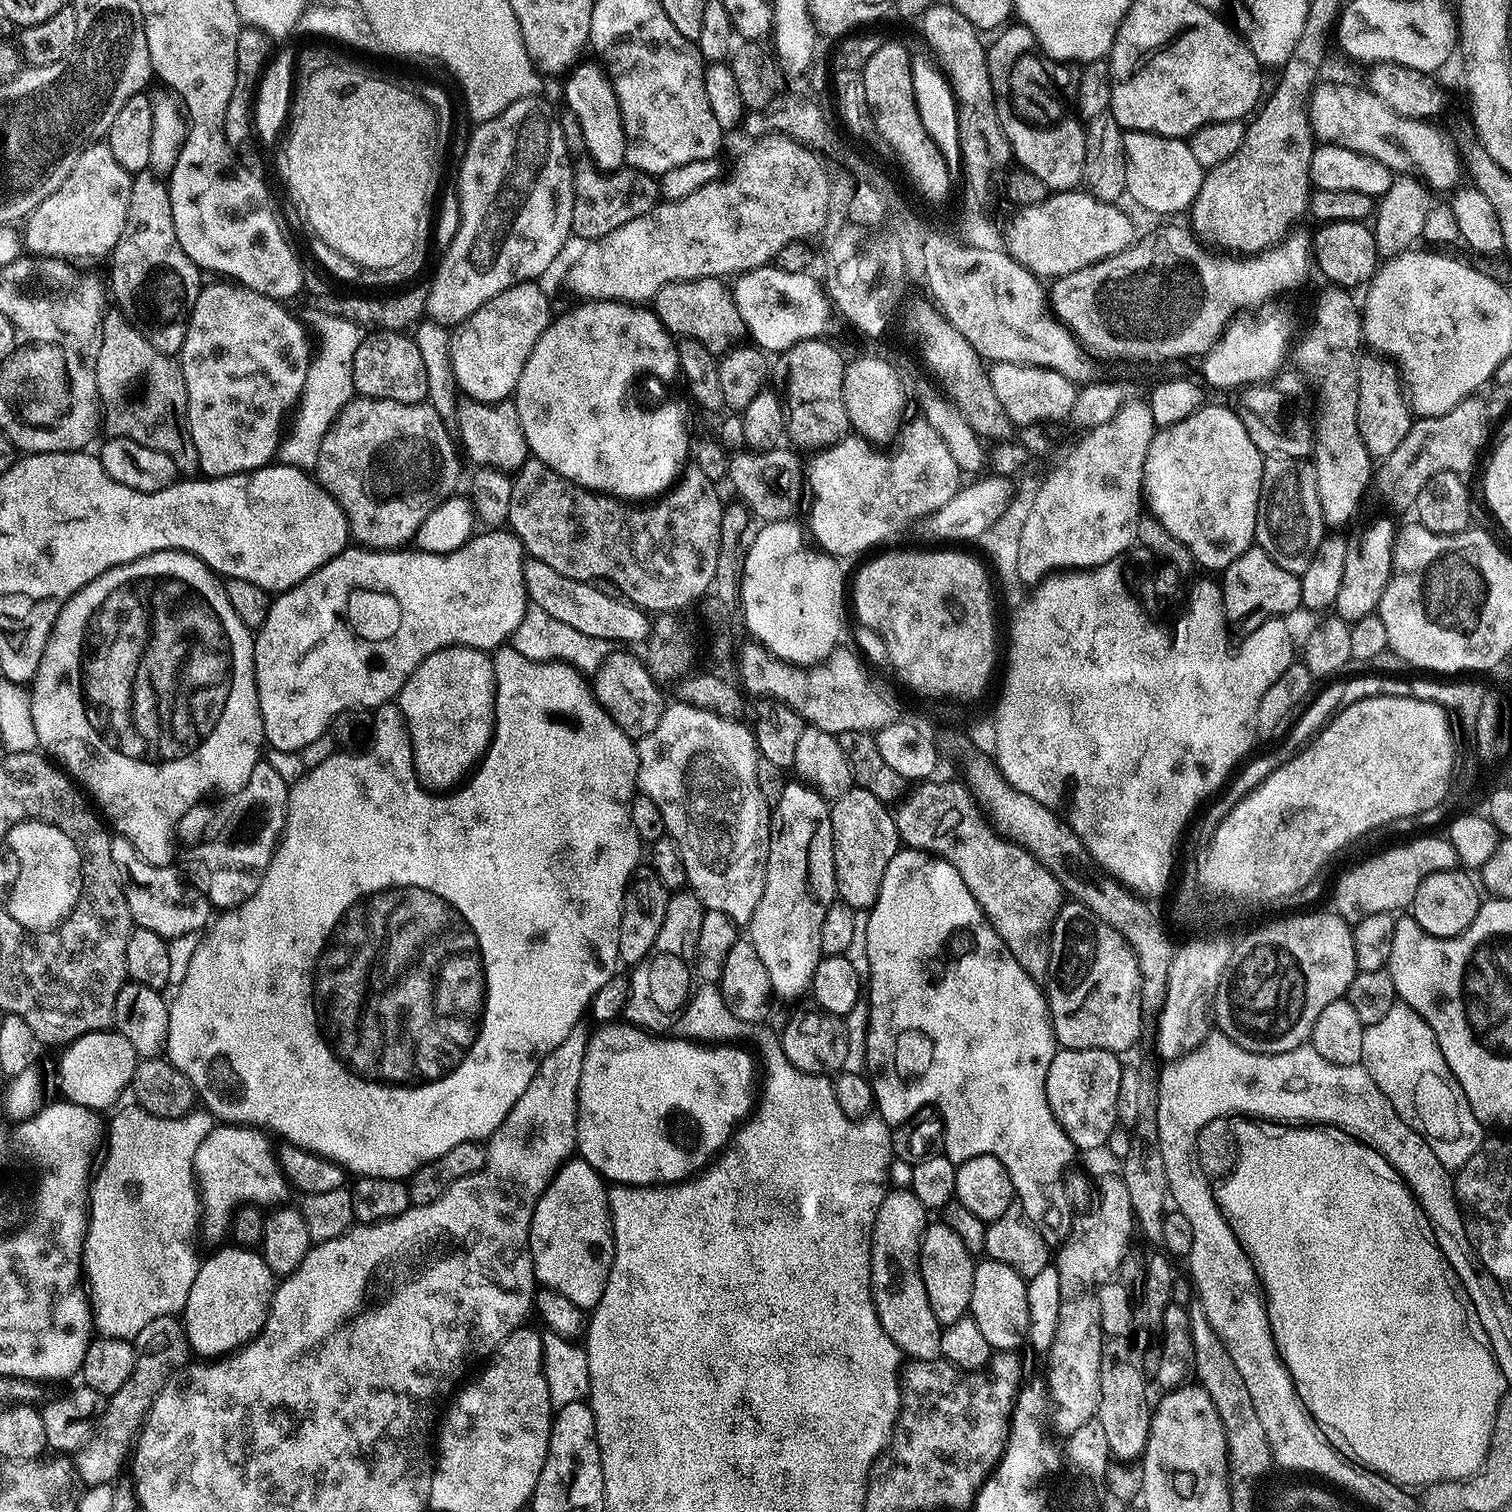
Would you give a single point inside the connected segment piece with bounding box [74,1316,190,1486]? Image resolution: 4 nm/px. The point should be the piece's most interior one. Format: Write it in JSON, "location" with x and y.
{"location":[162,1345]}

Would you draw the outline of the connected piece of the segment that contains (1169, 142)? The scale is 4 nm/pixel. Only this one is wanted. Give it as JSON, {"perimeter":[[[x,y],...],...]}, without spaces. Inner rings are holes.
{"perimeter":[[[1124,132],[1124,153],[1128,159],[1126,166],[1127,195],[1133,196],[1148,212],[1157,212],[1160,216],[1168,216],[1171,212],[1191,209],[1200,192],[1206,170],[1198,166],[1194,154],[1190,154],[1188,140],[1175,136],[1155,136],[1151,132]]]}

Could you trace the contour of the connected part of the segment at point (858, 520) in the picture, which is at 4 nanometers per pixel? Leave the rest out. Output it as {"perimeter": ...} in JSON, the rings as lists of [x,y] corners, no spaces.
{"perimeter":[[[916,418],[916,420],[909,419],[907,423],[900,428],[898,432],[898,441],[900,445],[897,446],[893,452],[883,452],[883,447],[877,446],[873,441],[868,440],[867,437],[859,434],[846,434],[840,439],[837,444],[827,445],[812,461],[806,464],[806,488],[812,491],[812,508],[816,511],[816,541],[815,547],[819,551],[827,552],[833,558],[841,558],[840,556],[856,556],[859,552],[864,552],[867,548],[872,548],[875,544],[880,544],[883,540],[891,538],[895,532],[903,530],[907,524],[912,524],[923,521],[932,513],[936,513],[942,506],[946,506],[946,502],[950,502],[954,498],[956,492],[962,487],[962,473],[960,467],[954,462],[954,457],[950,454],[950,449],[943,442],[938,432],[932,429],[923,418]]]}

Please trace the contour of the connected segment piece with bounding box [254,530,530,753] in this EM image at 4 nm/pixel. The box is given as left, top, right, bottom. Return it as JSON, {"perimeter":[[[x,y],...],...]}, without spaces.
{"perimeter":[[[484,530],[484,533],[473,535],[461,548],[453,552],[421,552],[411,550],[377,550],[363,546],[349,546],[339,552],[330,562],[321,568],[315,568],[302,582],[279,593],[270,606],[270,614],[266,614],[266,622],[255,633],[254,639],[254,674],[258,690],[258,706],[262,714],[264,739],[268,748],[274,750],[290,750],[301,752],[314,738],[325,735],[335,716],[343,717],[353,710],[375,710],[381,704],[397,699],[403,683],[410,674],[418,669],[430,654],[444,647],[472,647],[485,650],[496,650],[507,645],[516,635],[519,624],[529,610],[528,591],[524,585],[524,566],[526,553],[520,540],[510,530]]]}

